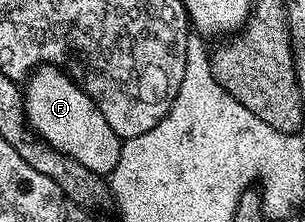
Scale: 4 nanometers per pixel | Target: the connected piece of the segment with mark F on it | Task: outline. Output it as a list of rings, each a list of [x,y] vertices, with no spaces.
[[[41,66],[27,77],[22,91],[24,118],[29,128],[51,148],[82,162],[86,170],[111,174],[114,166],[118,166],[120,136],[110,130],[110,122],[106,122],[102,110],[98,110],[96,103],[68,77],[67,72],[55,66]]]

